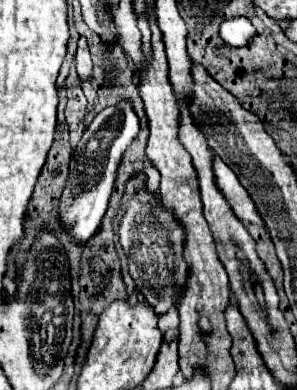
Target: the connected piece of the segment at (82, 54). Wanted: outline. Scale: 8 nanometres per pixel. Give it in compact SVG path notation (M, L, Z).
M79 37L77 43L77 53L75 53L75 67L81 79L87 79L91 75L93 63L91 63L91 55L89 55L89 47L87 47L87 39Z

